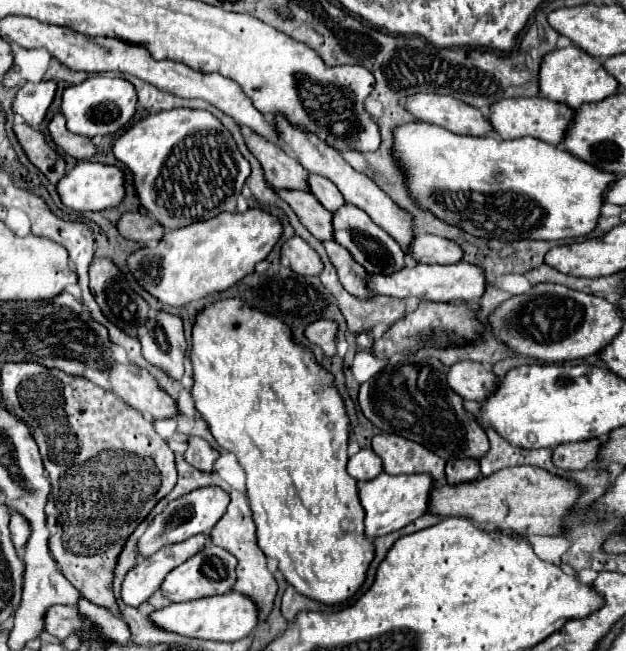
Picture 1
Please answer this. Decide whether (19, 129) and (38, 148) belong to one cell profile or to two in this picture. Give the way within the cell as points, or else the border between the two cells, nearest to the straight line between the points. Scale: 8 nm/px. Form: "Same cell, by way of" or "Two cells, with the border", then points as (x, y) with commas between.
Same cell, by way of (29, 139)

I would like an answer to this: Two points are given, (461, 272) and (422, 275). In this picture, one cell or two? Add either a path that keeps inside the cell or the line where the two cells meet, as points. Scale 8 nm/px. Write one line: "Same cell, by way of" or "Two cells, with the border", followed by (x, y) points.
Same cell, by way of (441, 278)

